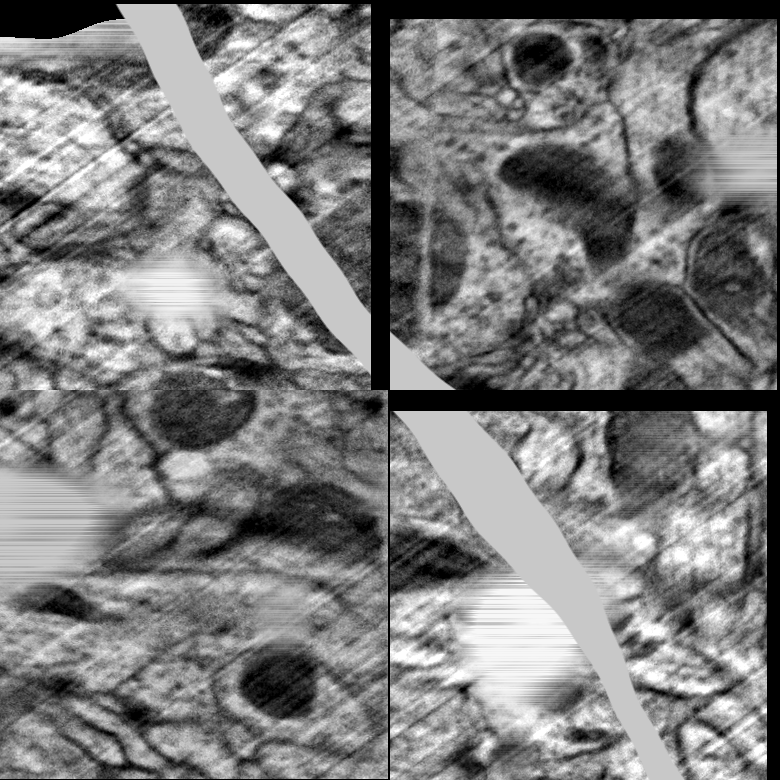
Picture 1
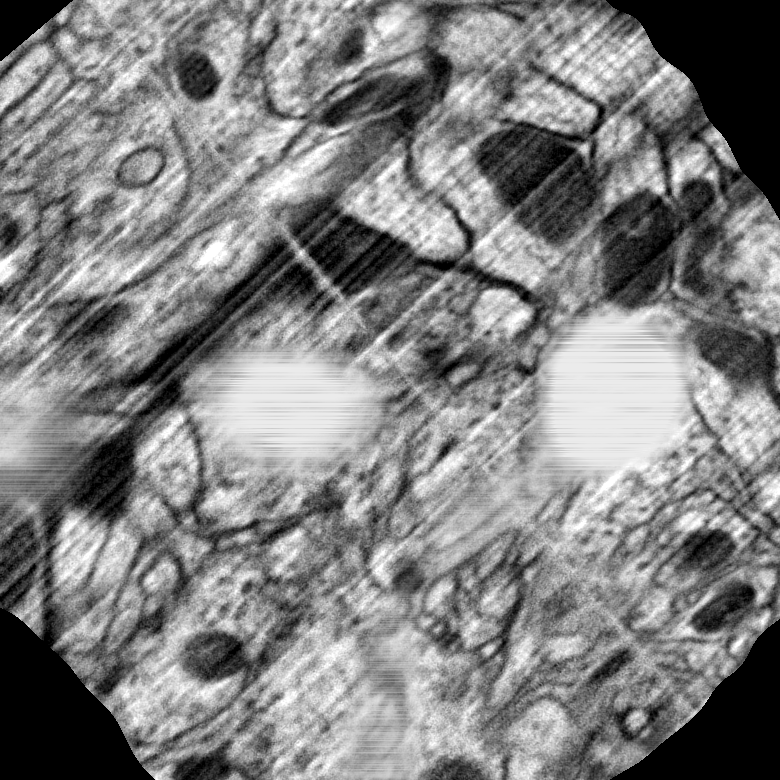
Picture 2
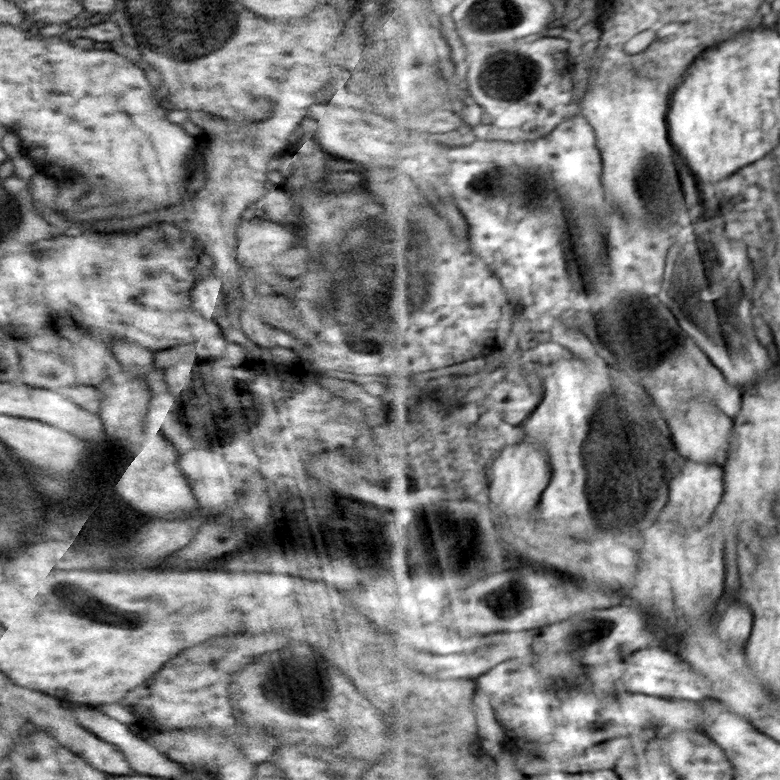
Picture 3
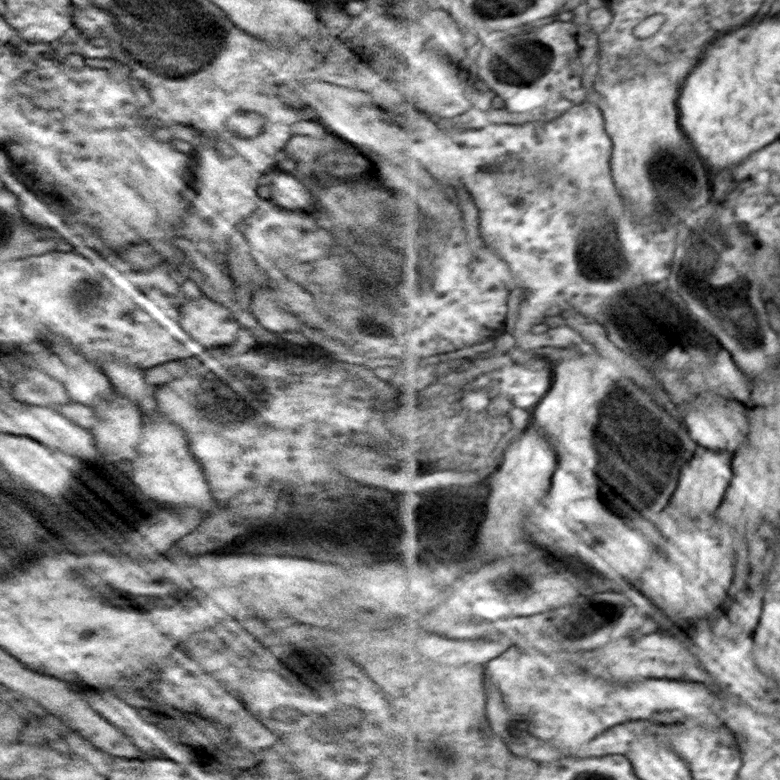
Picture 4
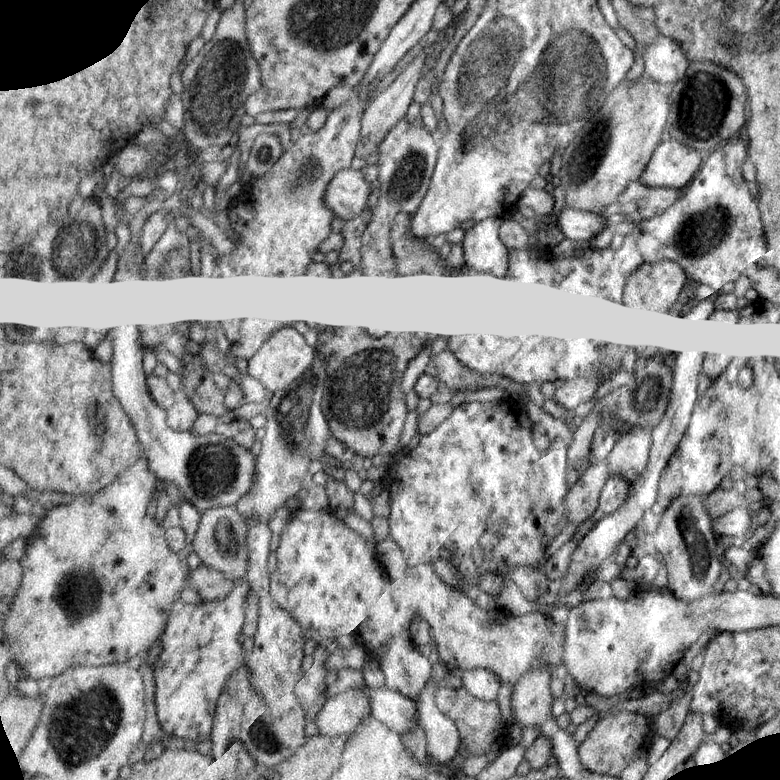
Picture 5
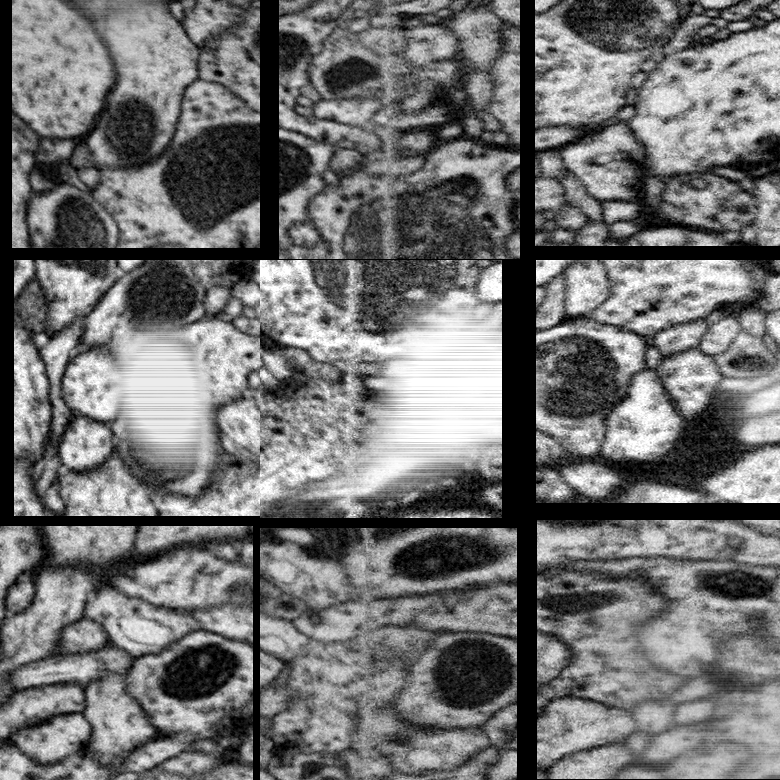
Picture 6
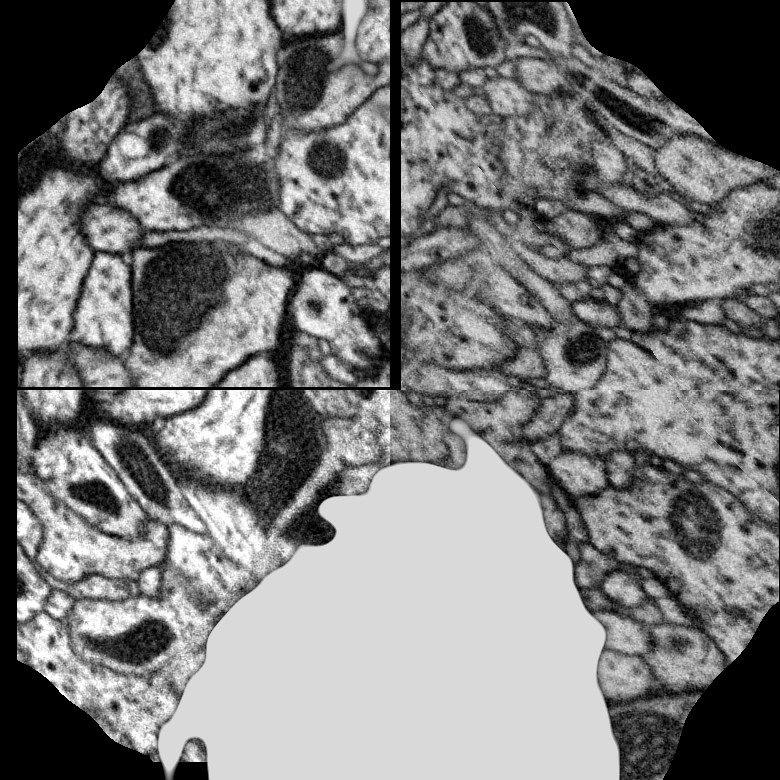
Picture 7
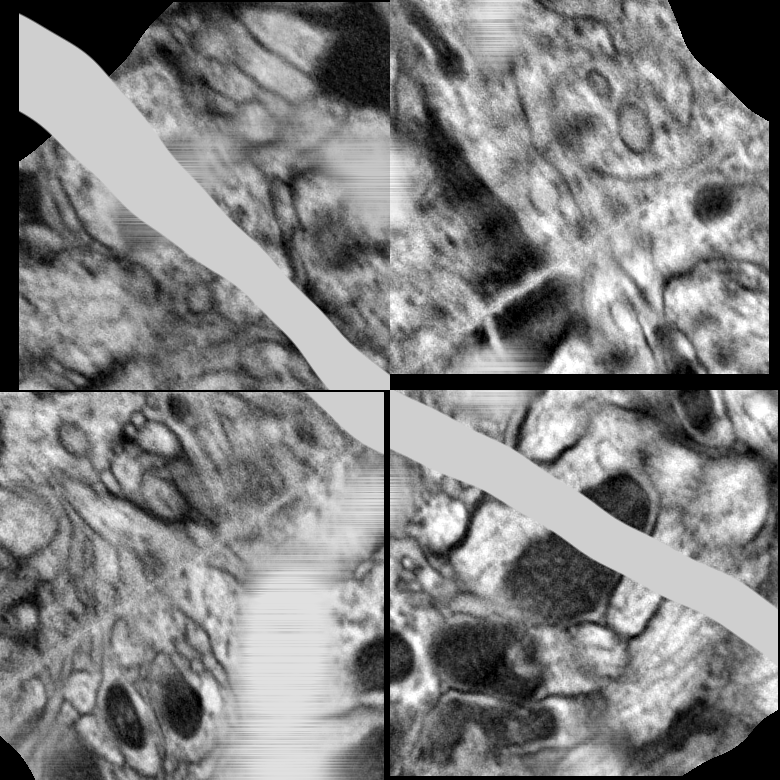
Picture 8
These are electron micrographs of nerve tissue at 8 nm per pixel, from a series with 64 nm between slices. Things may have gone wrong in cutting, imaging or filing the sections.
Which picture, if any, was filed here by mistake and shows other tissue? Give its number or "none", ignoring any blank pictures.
5

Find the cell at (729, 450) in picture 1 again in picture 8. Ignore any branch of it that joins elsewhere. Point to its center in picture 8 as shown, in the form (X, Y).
(632, 603)

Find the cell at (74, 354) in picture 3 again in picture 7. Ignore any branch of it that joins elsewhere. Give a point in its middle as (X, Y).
(624, 589)

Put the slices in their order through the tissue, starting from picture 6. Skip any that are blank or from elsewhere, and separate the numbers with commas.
6, 1, 3, 4, 8, 2, 7

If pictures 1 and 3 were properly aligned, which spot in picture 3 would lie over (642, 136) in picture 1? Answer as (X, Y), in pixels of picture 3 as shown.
(617, 146)

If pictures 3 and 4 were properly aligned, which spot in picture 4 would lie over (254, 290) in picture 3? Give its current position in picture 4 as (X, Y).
(264, 274)

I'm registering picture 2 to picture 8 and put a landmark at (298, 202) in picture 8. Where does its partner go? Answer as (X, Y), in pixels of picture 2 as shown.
(231, 529)

